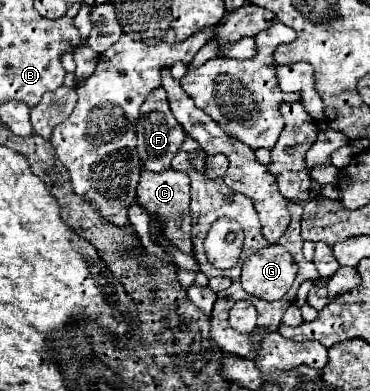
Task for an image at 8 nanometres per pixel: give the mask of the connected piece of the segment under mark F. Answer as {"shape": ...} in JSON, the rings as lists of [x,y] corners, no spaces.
{"shape":[[[163,87],[153,89],[147,99],[141,105],[141,113],[137,119],[137,153],[141,157],[141,163],[145,169],[161,173],[165,169],[171,167],[171,159],[179,153],[179,147],[185,139],[185,131],[183,127],[177,123],[177,119],[173,117],[169,103],[167,103],[167,93]]]}

